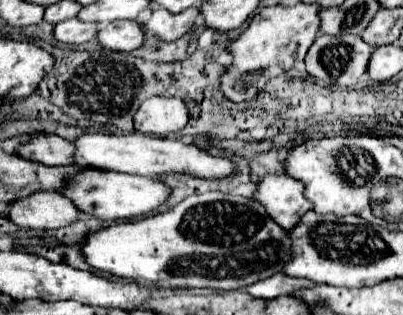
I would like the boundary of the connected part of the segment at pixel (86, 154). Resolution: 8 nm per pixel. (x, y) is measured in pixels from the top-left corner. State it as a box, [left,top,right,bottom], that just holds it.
[74,132,234,178]

